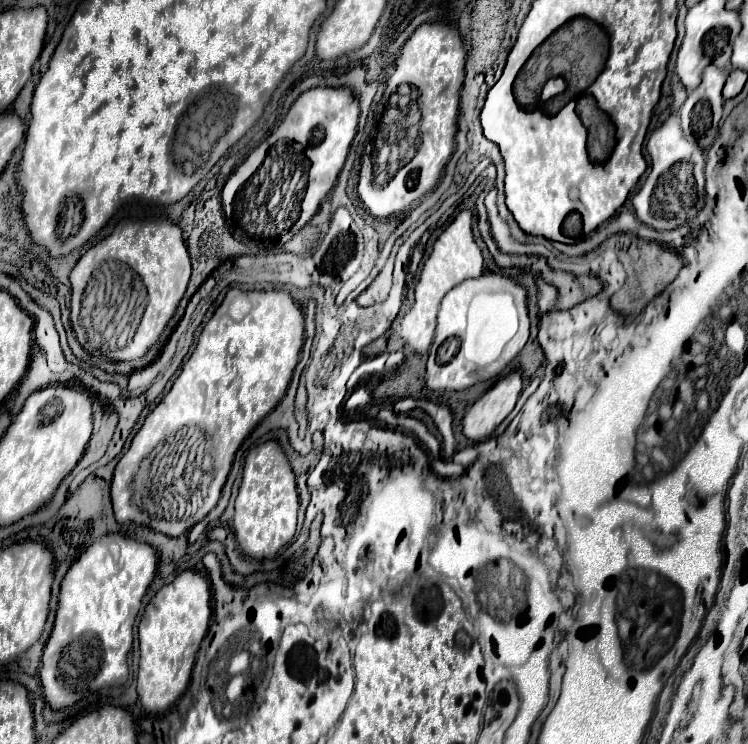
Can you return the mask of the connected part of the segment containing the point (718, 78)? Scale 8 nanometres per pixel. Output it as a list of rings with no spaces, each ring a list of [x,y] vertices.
[[[707,68],[707,72],[703,72],[703,80],[701,80],[699,88],[695,88],[687,96],[685,104],[679,110],[679,114],[681,114],[681,118],[683,118],[683,122],[687,126],[691,126],[689,118],[691,118],[693,106],[697,102],[709,102],[709,106],[711,106],[711,122],[713,122],[713,126],[717,126],[717,122],[721,118],[721,112],[723,112],[721,88],[723,88],[725,80],[727,80],[727,72],[721,70],[721,68]]]

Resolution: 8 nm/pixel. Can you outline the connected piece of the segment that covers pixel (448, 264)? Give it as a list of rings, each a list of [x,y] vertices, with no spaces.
[[[469,210],[459,212],[455,216],[455,220],[447,226],[447,230],[435,240],[433,252],[429,254],[427,262],[423,264],[419,282],[415,286],[415,304],[405,314],[405,318],[401,322],[401,336],[419,354],[427,352],[429,346],[433,344],[435,326],[437,326],[437,310],[439,310],[439,304],[441,304],[443,296],[451,288],[461,284],[463,280],[477,278],[481,274],[481,270],[483,270],[483,254],[481,254],[479,246],[475,244],[471,224],[473,224],[473,214]]]

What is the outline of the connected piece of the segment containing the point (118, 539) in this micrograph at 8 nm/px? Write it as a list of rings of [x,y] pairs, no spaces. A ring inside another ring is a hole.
[[[107,534],[73,562],[61,582],[55,626],[39,668],[43,696],[53,710],[73,706],[87,692],[125,684],[133,622],[155,570],[157,552],[149,544],[137,542],[131,534]],[[87,664],[97,664],[97,668]]]

